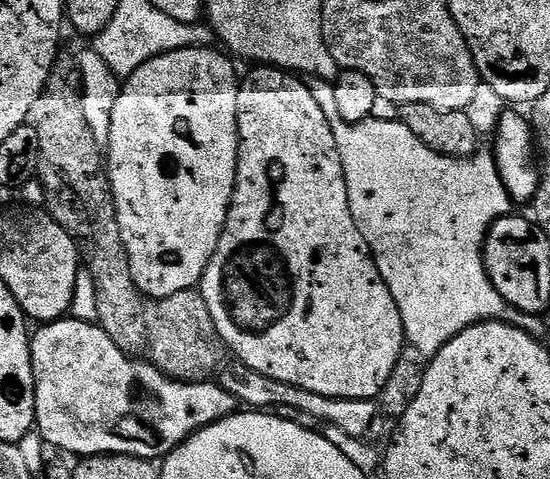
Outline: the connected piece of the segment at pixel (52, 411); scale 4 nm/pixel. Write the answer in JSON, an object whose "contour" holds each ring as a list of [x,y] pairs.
{"contour":[[[121,353],[119,355],[77,355],[77,359],[73,359],[73,355],[37,355],[37,367],[33,370],[35,373],[35,409],[37,410],[37,417],[35,420],[35,431],[36,434],[41,434],[40,437],[44,442],[50,443],[51,445],[59,445],[62,449],[67,449],[68,452],[77,455],[78,457],[88,457],[91,455],[126,455],[127,457],[135,457],[136,459],[146,458],[147,455],[147,401],[142,396],[139,385],[136,381],[131,381],[131,367],[129,371],[129,363],[131,363],[130,356]]]}

